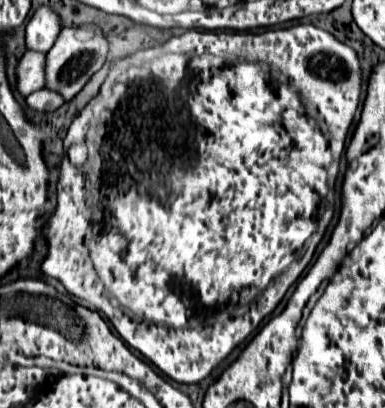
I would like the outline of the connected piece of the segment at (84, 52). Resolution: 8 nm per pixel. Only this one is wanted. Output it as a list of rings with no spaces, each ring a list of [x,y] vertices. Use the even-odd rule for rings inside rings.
[[[63,28],[47,52],[45,60],[45,88],[61,94],[65,102],[69,102],[87,80],[105,64],[107,58],[107,40],[95,28]]]

